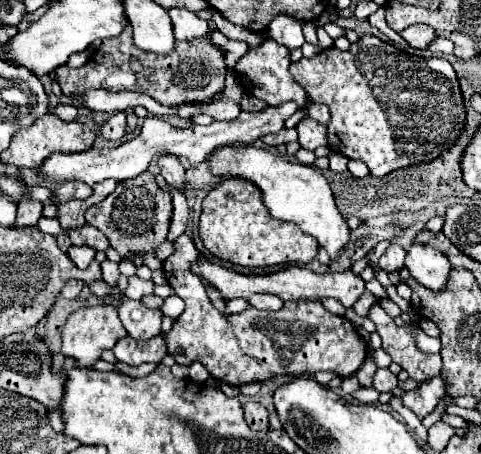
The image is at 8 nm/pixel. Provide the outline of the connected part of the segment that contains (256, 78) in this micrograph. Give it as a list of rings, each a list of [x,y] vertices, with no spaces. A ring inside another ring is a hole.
[[[265,40],[259,48],[255,50],[249,50],[235,66],[235,72],[245,88],[247,94],[275,106],[275,104],[283,104],[283,102],[297,102],[299,106],[303,106],[307,102],[307,96],[305,96],[305,90],[303,86],[299,86],[295,82],[295,78],[289,74],[289,64],[291,64],[291,52],[289,48],[277,44],[275,40]]]

